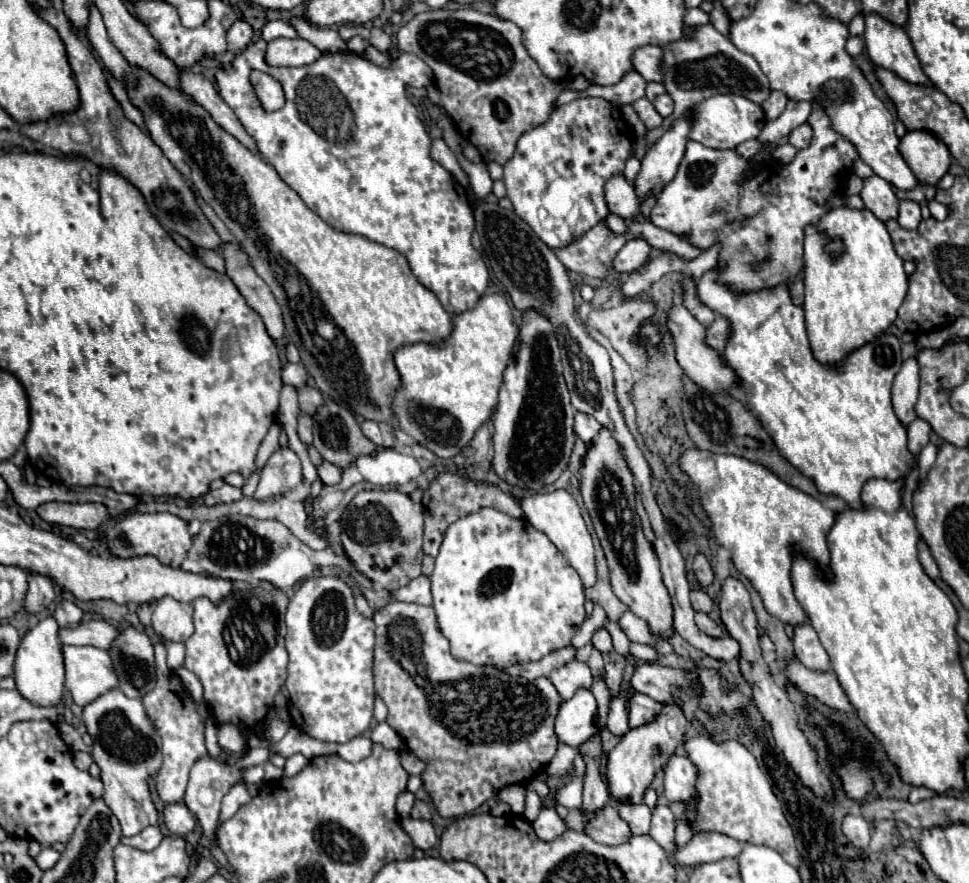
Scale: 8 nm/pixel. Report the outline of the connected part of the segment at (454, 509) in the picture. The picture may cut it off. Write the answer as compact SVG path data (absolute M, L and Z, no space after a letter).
M439 472L433 482L429 484L429 488L423 492L423 516L425 516L425 534L423 534L423 552L429 556L437 556L437 550L443 542L443 532L447 530L447 526L455 520L459 520L461 516L467 516L471 512L477 512L479 508L495 508L499 512L505 512L509 516L515 518L523 518L523 512L519 508L519 504L513 500L513 496L505 494L501 488L493 486L493 484L479 484L469 480L467 476L463 476L461 472Z

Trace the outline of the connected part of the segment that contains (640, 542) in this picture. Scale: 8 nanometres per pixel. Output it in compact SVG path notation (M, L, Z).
M605 428L599 432L599 436L595 436L595 444L591 444L583 458L581 494L607 556L613 592L633 614L647 622L653 634L671 638L675 634L671 596L663 584L655 548L645 538L639 514L635 510L635 486L631 470L619 452L617 440Z

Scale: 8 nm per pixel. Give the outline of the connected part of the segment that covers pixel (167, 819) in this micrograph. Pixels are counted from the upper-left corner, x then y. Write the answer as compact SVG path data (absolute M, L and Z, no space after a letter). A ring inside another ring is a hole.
M183 802L167 804L161 814L163 814L163 822L167 830L175 836L187 836L195 828L195 816L191 816L191 812L187 810Z

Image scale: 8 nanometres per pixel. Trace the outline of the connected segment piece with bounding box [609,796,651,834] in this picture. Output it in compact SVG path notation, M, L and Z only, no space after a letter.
M613 796L611 804L617 808L619 816L629 824L633 834L647 834L649 826L651 826L651 810L645 804L631 804L631 802L621 802Z

